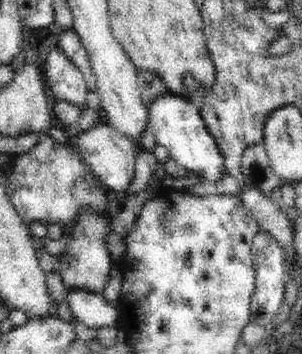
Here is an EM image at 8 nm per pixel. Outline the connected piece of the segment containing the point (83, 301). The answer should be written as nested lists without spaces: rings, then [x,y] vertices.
[[[67,291],[69,312],[80,322],[96,330],[104,327],[116,327],[116,318],[120,309],[110,304],[103,293],[88,291]]]

